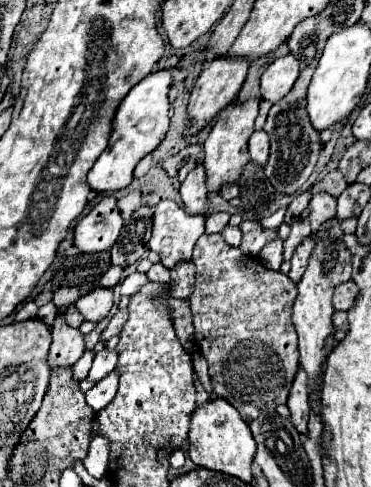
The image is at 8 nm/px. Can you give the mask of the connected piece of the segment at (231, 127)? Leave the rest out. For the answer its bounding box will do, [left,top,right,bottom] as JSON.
[204,100,260,194]

